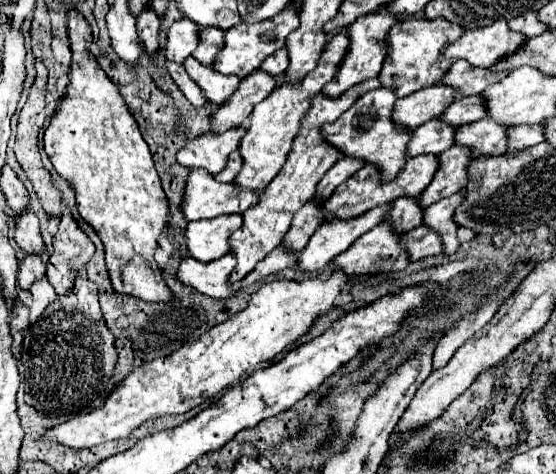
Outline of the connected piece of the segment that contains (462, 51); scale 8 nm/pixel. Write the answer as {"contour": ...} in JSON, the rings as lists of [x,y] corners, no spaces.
{"contour":[[[495,21],[495,25],[465,31],[455,43],[451,43],[443,57],[467,59],[475,67],[491,67],[503,57],[515,53],[519,45],[525,45],[523,33],[507,29],[507,21]]]}

